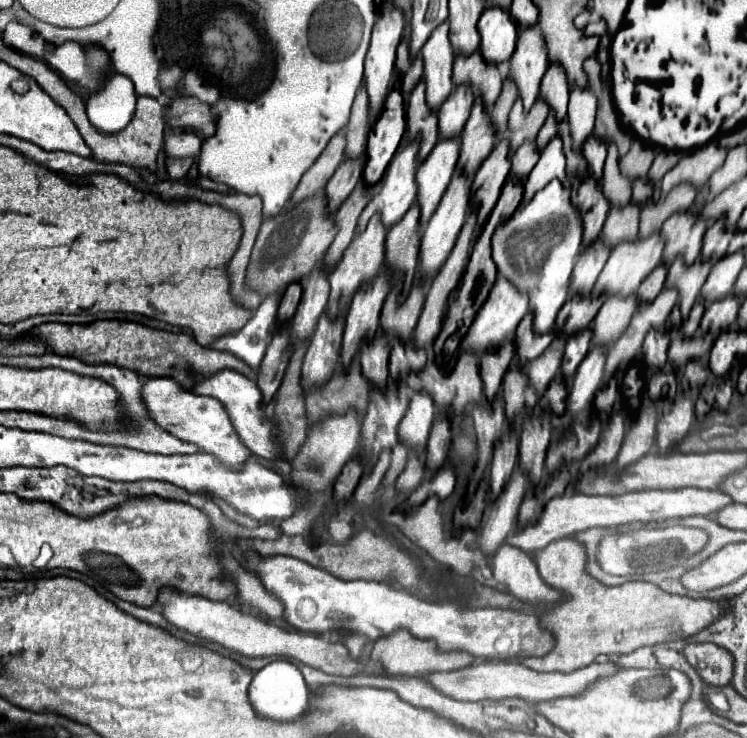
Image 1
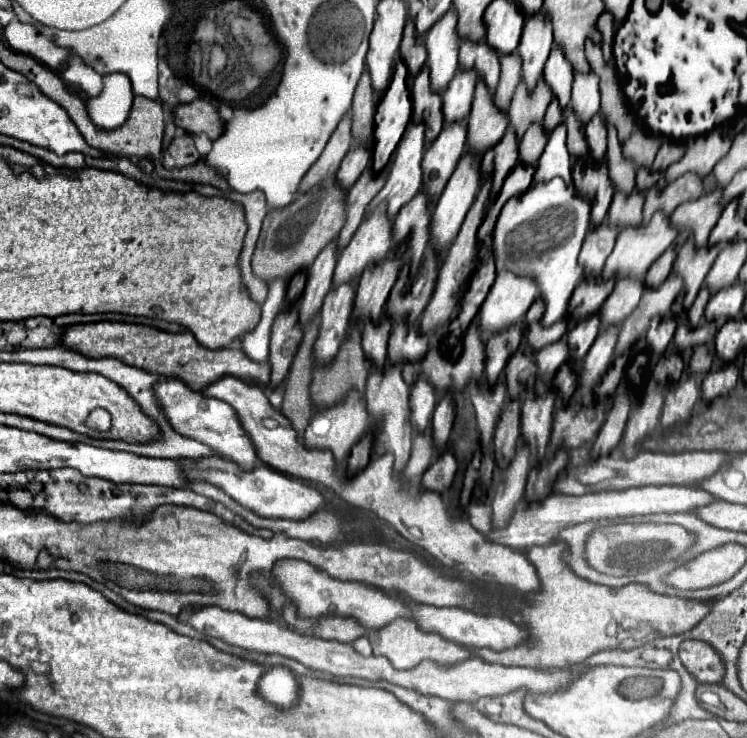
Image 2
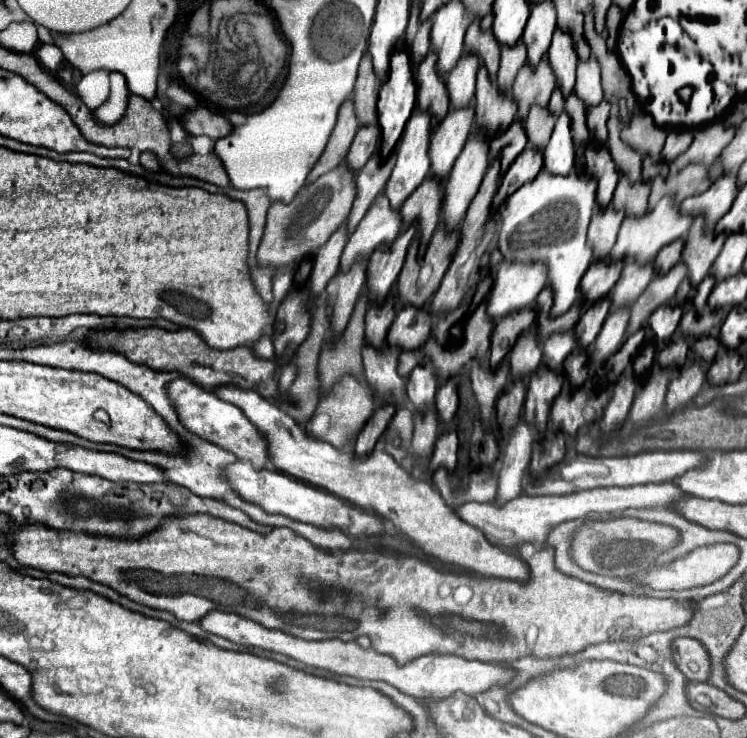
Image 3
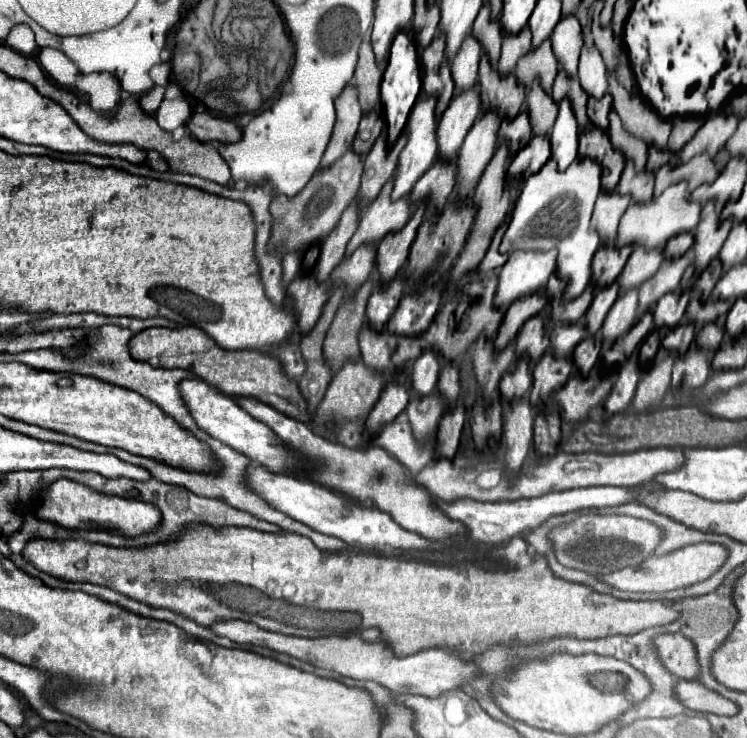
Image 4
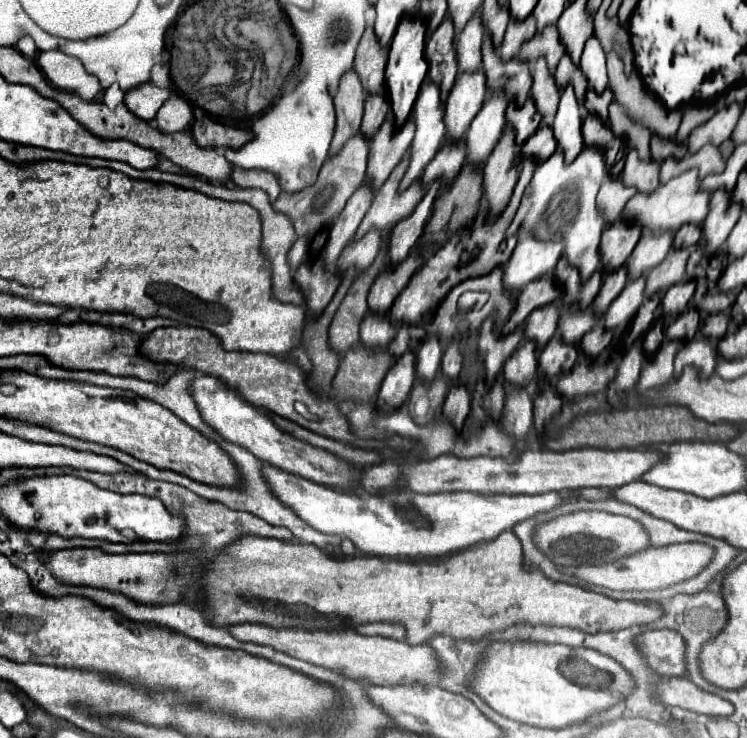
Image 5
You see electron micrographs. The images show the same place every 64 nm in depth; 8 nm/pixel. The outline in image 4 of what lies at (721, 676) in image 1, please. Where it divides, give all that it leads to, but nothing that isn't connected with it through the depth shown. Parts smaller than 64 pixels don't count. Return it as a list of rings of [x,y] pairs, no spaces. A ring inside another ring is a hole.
[[[658,634],[652,638],[654,650],[662,666],[678,678],[692,680],[698,672],[694,644],[682,634]]]

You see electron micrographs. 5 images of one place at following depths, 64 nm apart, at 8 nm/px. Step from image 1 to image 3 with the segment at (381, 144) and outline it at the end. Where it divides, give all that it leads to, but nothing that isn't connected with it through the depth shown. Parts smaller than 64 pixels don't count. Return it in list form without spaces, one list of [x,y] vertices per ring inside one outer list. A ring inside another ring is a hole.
[[[402,46],[392,54],[388,80],[384,80],[384,84],[380,88],[380,98],[378,98],[378,120],[380,120],[380,128],[382,128],[382,158],[386,158],[392,152],[392,148],[396,146],[396,142],[400,140],[404,126],[406,126],[408,118],[412,116],[414,108],[416,108],[414,66],[412,66],[408,50]]]

